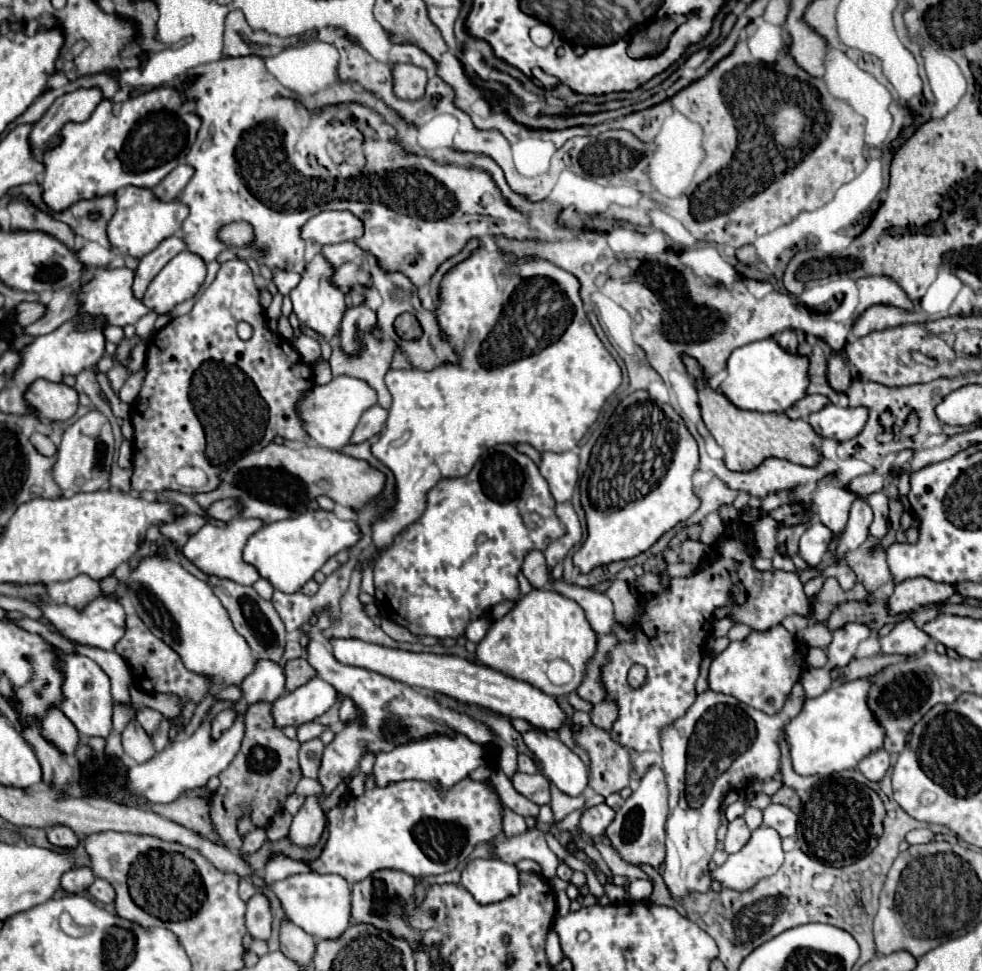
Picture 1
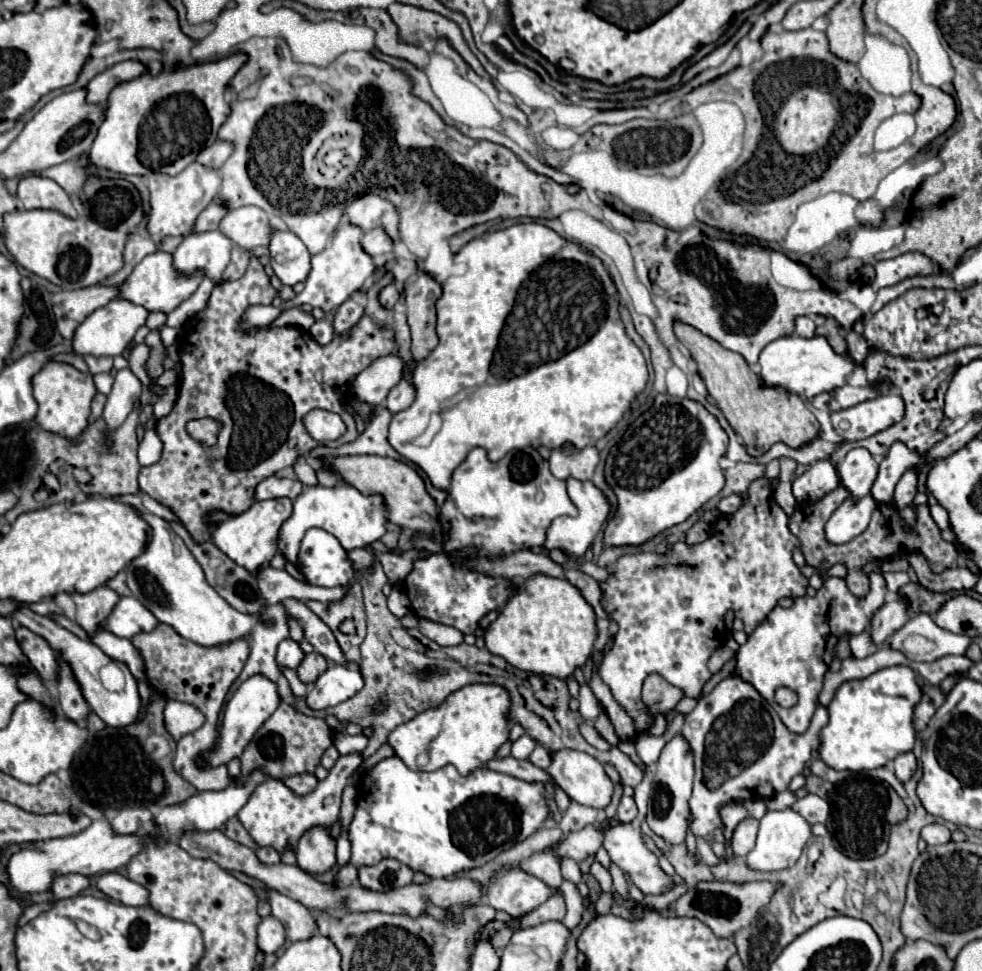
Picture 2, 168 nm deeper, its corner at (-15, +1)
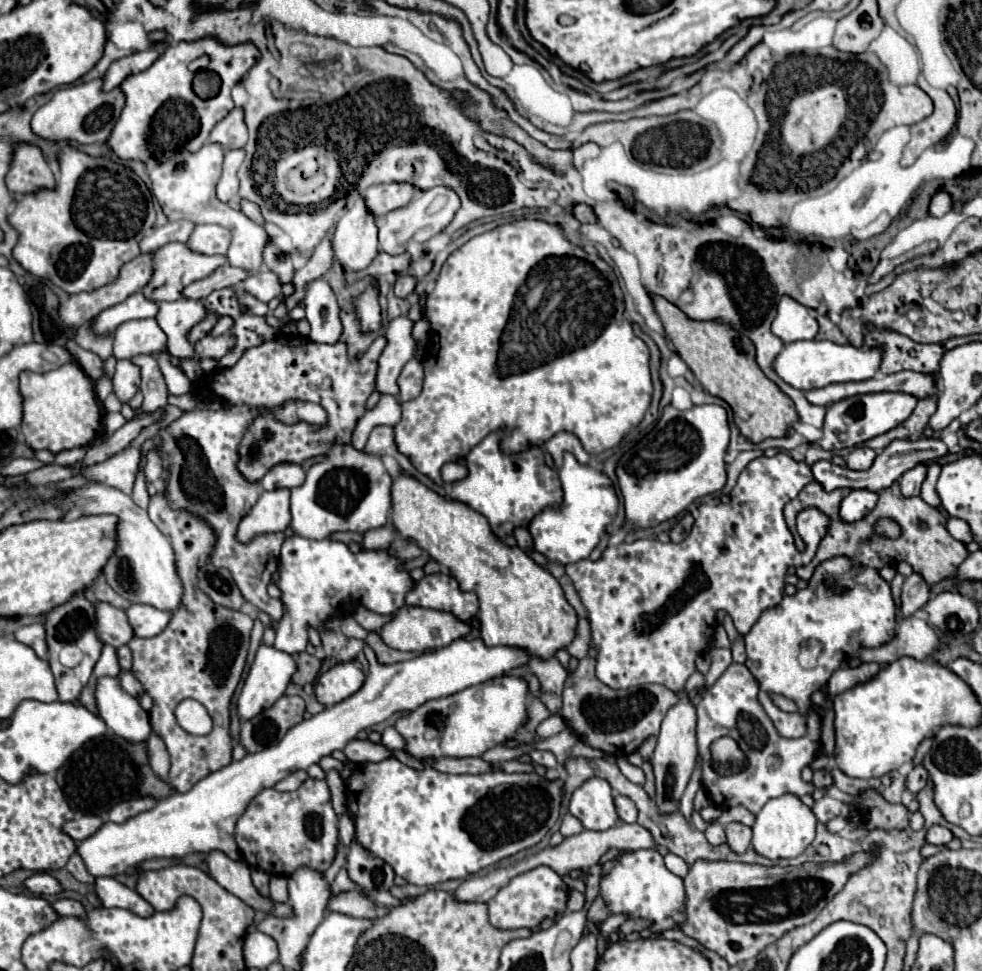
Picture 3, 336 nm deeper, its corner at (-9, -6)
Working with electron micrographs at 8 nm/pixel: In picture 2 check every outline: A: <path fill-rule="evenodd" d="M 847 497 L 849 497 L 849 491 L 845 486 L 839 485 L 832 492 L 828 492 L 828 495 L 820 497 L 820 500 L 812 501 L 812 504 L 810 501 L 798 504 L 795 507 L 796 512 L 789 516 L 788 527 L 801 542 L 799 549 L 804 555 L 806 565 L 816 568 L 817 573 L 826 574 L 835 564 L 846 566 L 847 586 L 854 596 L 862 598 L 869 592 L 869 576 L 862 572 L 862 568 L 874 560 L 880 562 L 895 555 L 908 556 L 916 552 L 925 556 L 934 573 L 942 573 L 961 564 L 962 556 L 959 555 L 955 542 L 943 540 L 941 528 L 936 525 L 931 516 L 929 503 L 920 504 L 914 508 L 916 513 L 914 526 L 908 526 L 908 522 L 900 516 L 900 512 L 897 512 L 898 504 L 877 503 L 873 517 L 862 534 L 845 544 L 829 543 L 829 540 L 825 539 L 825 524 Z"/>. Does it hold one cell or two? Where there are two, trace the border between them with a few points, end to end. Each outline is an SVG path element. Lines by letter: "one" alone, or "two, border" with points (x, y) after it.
A: one

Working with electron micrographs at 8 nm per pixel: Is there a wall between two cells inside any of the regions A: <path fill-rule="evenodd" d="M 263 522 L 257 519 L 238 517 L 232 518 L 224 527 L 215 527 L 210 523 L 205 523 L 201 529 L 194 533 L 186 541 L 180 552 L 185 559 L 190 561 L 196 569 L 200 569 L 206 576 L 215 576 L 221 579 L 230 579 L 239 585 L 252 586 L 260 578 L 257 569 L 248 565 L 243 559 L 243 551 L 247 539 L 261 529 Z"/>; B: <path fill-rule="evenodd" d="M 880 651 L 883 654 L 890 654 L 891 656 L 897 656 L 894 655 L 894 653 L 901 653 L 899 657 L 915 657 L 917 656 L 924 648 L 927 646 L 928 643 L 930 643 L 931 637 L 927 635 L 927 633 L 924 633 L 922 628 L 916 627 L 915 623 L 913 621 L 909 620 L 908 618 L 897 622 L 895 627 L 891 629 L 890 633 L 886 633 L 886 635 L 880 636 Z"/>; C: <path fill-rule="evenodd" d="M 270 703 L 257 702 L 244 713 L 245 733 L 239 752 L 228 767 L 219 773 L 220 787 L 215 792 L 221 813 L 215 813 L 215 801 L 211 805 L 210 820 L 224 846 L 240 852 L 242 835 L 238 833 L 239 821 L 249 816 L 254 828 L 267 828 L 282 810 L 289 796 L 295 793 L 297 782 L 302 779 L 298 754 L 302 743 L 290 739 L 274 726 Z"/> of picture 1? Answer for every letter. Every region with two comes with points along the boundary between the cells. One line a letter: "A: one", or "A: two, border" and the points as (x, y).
A: one
B: one
C: one

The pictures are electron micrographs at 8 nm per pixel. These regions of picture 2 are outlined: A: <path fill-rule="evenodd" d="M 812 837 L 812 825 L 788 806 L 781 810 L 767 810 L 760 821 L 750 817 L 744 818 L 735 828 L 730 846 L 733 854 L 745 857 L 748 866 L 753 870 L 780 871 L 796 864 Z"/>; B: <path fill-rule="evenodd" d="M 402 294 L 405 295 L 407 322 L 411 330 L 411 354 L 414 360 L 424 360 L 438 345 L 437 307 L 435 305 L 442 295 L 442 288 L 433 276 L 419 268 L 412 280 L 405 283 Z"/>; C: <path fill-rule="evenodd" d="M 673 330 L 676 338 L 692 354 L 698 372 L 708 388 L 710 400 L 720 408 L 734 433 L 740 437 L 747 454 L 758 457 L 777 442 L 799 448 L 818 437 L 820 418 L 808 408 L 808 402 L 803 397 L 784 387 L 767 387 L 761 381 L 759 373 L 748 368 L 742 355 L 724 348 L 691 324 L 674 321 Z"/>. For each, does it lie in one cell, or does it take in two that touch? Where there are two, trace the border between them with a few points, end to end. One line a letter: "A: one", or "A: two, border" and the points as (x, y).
A: two, border (759, 821), (754, 845), (745, 857)
B: one
C: one

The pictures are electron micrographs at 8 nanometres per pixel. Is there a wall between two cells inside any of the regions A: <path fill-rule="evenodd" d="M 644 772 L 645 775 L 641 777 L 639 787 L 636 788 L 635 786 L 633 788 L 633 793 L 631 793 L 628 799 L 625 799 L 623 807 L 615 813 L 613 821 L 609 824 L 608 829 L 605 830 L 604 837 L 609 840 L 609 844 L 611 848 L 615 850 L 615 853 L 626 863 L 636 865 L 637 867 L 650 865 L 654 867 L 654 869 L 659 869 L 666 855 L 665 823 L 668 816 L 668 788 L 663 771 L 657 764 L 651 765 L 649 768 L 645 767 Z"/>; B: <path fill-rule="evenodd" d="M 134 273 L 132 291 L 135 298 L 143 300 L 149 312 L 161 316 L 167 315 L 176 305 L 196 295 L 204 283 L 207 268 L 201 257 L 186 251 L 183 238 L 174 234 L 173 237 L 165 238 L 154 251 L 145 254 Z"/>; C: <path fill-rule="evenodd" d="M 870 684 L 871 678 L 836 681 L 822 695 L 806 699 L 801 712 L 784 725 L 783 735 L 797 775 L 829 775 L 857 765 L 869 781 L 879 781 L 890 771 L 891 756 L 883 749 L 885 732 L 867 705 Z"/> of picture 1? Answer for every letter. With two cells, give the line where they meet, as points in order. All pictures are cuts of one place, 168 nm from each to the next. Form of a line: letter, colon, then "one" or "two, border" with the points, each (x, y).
A: one
B: two, border (185, 250), (181, 250), (148, 283), (142, 296), (143, 299)
C: two, border (882, 748), (869, 752), (856, 764)

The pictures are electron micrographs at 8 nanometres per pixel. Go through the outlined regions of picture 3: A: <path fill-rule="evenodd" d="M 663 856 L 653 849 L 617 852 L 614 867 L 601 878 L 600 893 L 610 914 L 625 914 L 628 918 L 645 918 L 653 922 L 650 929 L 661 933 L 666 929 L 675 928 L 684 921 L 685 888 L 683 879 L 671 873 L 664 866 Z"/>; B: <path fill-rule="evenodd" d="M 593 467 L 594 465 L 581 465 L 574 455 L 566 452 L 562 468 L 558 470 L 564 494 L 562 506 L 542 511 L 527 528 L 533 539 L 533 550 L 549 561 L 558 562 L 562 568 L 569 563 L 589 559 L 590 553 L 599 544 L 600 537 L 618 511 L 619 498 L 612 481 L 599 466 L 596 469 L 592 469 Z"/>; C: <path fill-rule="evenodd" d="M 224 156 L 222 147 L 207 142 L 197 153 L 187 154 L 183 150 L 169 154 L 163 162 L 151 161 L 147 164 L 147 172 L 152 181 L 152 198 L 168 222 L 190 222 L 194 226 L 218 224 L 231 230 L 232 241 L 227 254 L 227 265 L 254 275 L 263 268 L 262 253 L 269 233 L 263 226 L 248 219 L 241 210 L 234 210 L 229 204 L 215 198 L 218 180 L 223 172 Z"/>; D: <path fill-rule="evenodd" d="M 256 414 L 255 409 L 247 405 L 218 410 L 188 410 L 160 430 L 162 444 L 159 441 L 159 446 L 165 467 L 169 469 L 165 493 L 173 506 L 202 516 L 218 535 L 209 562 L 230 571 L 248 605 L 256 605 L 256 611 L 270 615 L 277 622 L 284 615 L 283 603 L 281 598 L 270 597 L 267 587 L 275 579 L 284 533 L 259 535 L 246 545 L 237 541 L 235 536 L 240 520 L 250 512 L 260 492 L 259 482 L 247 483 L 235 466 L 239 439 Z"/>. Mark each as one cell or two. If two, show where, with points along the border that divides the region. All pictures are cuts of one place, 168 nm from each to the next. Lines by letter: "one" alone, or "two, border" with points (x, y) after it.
A: one
B: one
C: one
D: one

